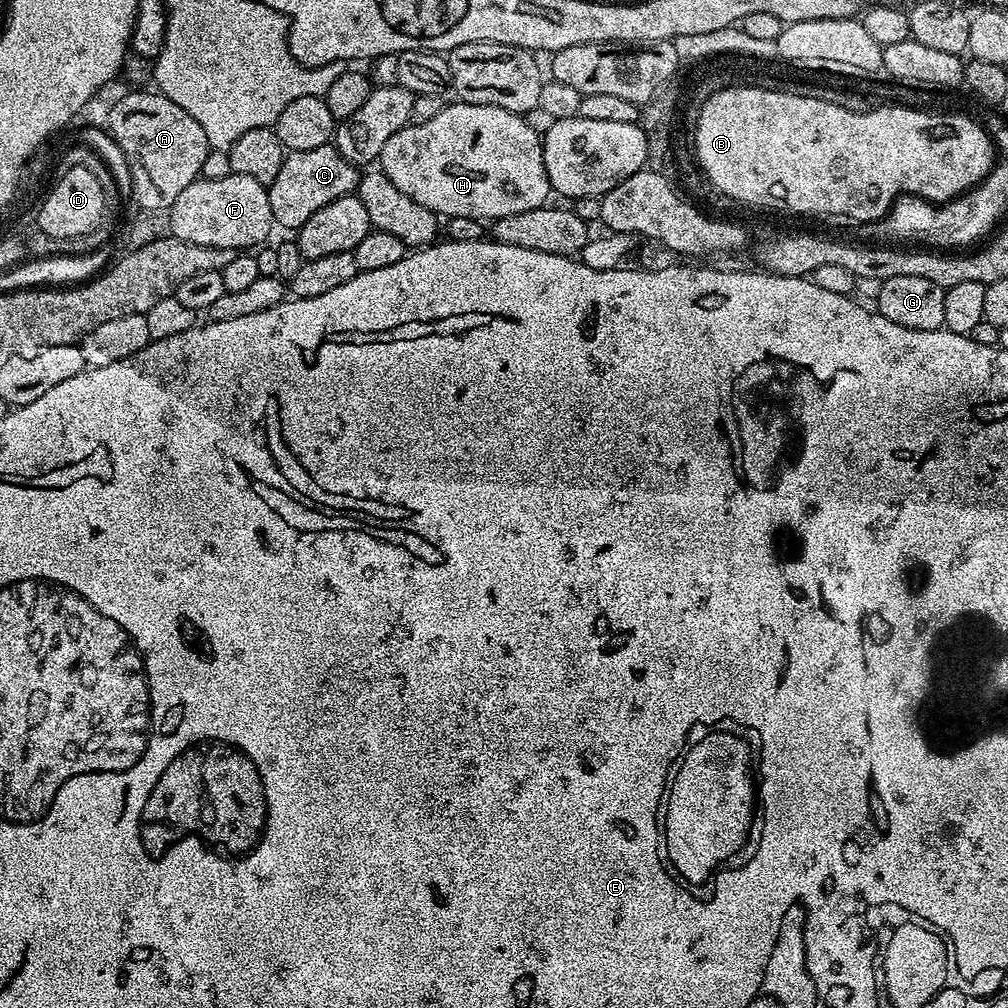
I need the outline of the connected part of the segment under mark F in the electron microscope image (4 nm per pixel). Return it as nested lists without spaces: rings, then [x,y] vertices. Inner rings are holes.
[[[237,172],[226,178],[195,180],[178,194],[167,215],[171,235],[198,246],[252,250],[263,245],[274,229],[267,187]]]

